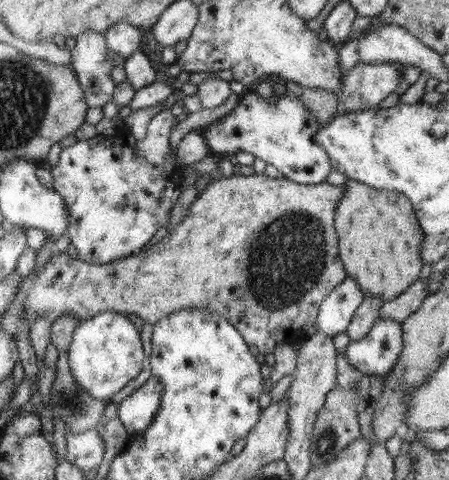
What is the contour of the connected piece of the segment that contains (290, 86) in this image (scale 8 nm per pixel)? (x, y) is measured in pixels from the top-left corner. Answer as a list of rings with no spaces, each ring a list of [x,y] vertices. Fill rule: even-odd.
[[[290,81],[284,82],[287,91],[296,94],[301,102],[317,117],[321,126],[328,125],[339,113],[335,93],[320,88],[308,88]]]

